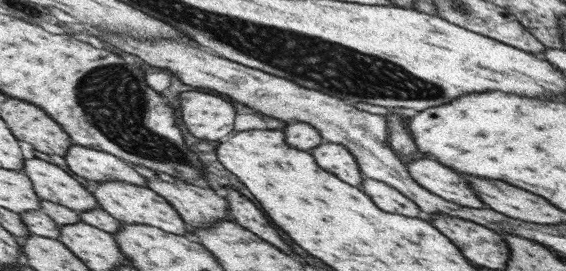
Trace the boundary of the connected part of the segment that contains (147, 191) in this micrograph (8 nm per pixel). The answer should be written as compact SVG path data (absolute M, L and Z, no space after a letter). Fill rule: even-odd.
M103 181L97 184L92 195L96 198L101 209L121 223L151 224L151 226L157 226L157 228L174 235L183 235L187 230L181 216L177 214L173 206L165 198L146 186L137 186L123 181Z

